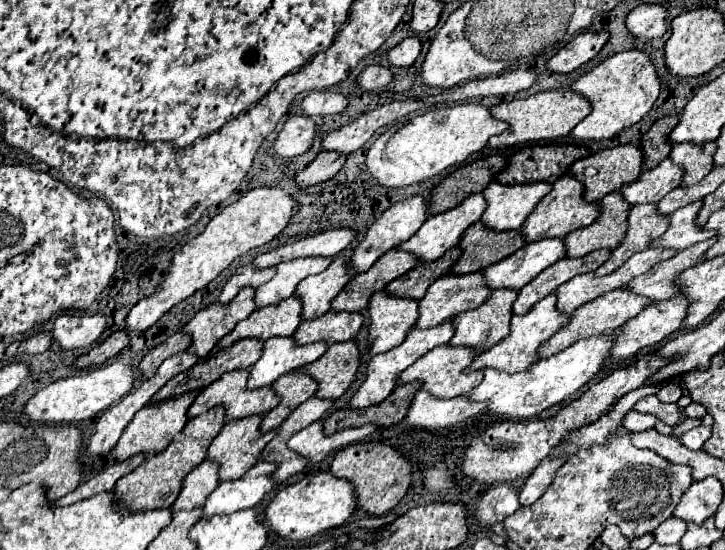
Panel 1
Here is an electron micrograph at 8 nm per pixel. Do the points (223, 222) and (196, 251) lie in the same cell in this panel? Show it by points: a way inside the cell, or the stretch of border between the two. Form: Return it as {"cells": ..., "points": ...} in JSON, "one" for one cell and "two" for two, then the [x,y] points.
{"cells":"one","points":[[212,235]]}

